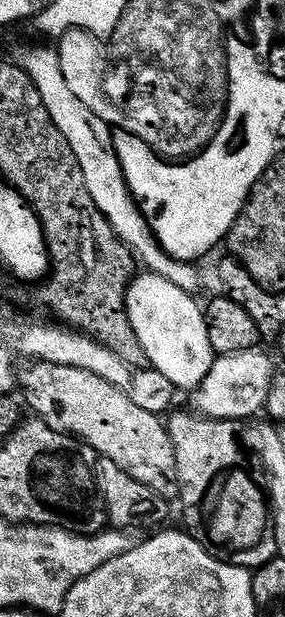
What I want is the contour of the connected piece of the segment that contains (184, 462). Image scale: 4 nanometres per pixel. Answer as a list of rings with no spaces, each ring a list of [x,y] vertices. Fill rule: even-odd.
[[[174,409],[167,418],[167,429],[169,431],[169,439],[175,448],[175,472],[177,473],[177,498],[181,502],[181,514],[185,517],[183,523],[184,529],[188,532],[197,543],[204,544],[203,534],[197,534],[197,500],[201,490],[205,488],[207,480],[213,474],[219,474],[219,468],[231,462],[250,462],[250,455],[247,453],[246,447],[243,445],[242,439],[239,437],[239,430],[237,434],[238,423],[231,418],[206,418],[204,416],[194,416],[188,409],[177,410]]]

